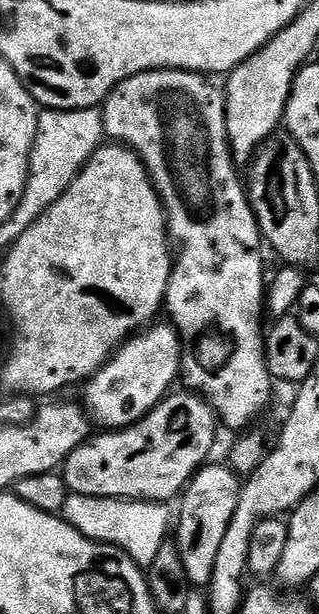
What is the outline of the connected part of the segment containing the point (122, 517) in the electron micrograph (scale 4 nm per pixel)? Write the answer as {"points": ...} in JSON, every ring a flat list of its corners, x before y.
{"points":[[69,494,62,518,71,527,78,529,87,539,96,543,109,543,127,552,136,563,155,564,158,553,164,546,168,526,173,526,174,515,166,503,142,503,135,499,91,499,89,495]]}

